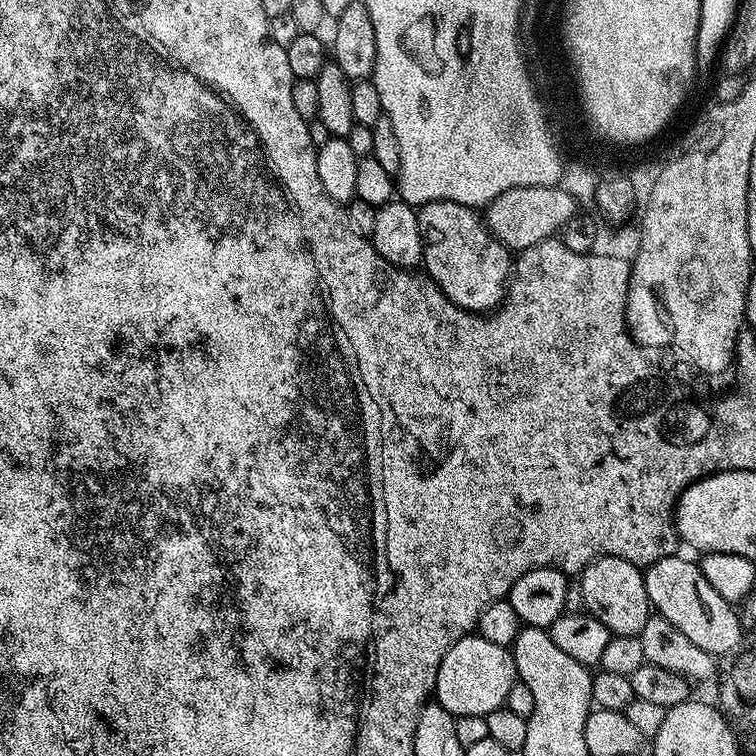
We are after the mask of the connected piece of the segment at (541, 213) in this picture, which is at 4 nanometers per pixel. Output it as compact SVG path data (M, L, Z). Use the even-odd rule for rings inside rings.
M522 186L498 194L486 206L488 231L509 250L529 248L543 240L553 239L577 215L578 201L560 186Z

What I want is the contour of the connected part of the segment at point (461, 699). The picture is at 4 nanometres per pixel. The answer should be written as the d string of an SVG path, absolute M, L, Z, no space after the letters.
M478 634L463 636L450 650L438 666L435 703L441 704L452 716L488 716L494 710L508 703L510 686L518 682L516 663L509 649L494 646Z

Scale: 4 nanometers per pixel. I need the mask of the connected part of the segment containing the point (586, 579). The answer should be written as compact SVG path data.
M599 556L591 560L579 573L580 596L588 615L598 618L613 636L639 636L650 615L646 582L641 565L631 564L622 558Z

